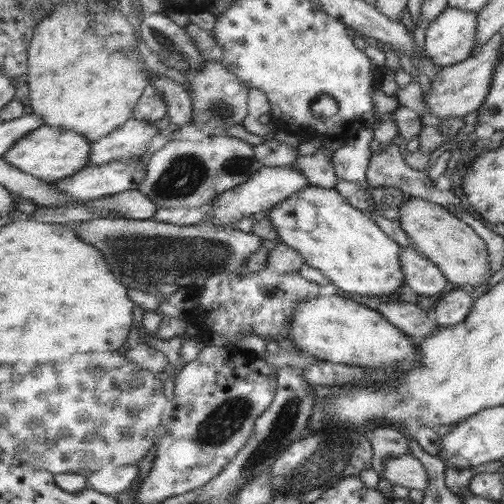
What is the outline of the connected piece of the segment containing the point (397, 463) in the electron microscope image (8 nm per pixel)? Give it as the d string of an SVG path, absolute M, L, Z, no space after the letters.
M410 455L392 457L383 466L383 478L391 485L401 486L408 490L417 490L425 495L428 490L427 472L425 468Z

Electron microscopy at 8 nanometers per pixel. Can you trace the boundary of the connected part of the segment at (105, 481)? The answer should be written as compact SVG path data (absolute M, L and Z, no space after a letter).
M139 466L108 467L88 476L88 487L107 495L125 492L139 478Z

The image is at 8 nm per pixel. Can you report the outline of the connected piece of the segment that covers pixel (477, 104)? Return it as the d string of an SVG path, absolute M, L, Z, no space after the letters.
M497 32L482 46L478 46L466 60L457 62L453 66L443 66L435 76L430 76L430 90L423 94L423 101L425 101L428 112L445 120L446 118L463 117L479 109L489 94L495 66L502 60L502 45L501 32Z

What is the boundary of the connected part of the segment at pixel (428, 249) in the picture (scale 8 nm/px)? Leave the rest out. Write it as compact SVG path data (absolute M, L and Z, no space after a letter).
M407 197L399 208L397 226L409 237L413 248L427 261L433 262L441 271L447 282L455 285L455 289L491 286L488 253L485 241L467 225L467 223L446 211L443 207L421 198Z

